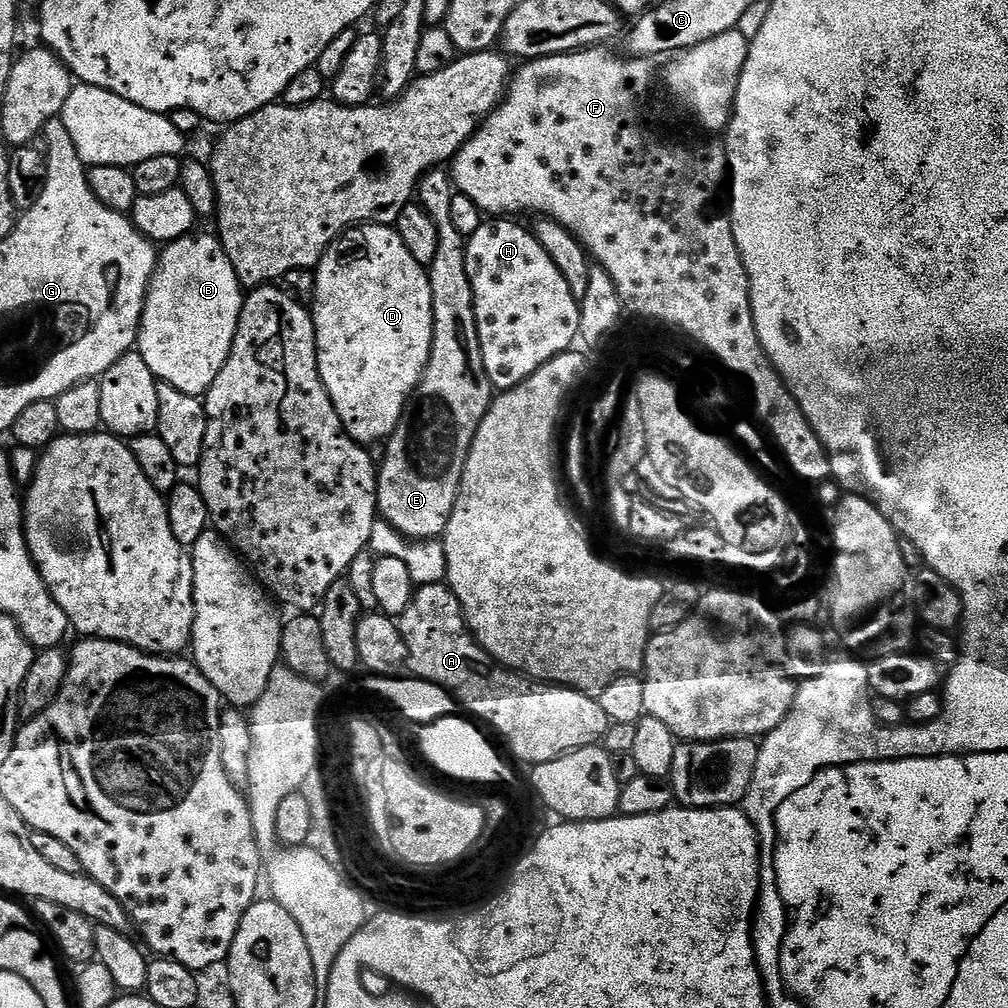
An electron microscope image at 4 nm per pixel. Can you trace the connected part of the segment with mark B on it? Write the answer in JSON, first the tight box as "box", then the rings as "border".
{"box":[136,235,246,397],"border":[[[196,235],[183,236],[159,249],[136,348],[159,383],[203,397],[228,360],[246,292],[219,239]]]}

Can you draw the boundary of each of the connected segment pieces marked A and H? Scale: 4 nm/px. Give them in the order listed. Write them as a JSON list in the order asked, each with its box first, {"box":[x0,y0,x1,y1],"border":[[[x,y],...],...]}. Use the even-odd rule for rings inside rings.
[{"box":[398,583,609,766],"border":[[[447,583],[417,587],[410,606],[404,611],[403,616],[399,617],[398,623],[402,638],[408,647],[406,664],[409,669],[412,667],[411,675],[447,690],[463,711],[465,708],[466,711],[473,712],[477,721],[485,720],[508,743],[509,750],[522,763],[528,764],[527,766],[556,760],[559,756],[565,756],[566,753],[579,748],[593,747],[609,728],[606,710],[602,710],[595,695],[576,688],[537,686],[535,683],[525,682],[519,675],[497,664],[469,632],[464,622],[464,611],[461,610],[458,598]]]},{"box":[464,218,580,390],"border":[[[512,218],[489,219],[482,226],[478,226],[472,236],[467,237],[464,245],[466,274],[472,287],[480,353],[486,374],[496,390],[518,386],[546,362],[569,351],[579,337],[580,306],[574,294],[570,294],[570,286],[566,286],[558,266],[554,266],[550,254],[546,254],[544,247],[536,241],[535,235],[514,221]]]}]

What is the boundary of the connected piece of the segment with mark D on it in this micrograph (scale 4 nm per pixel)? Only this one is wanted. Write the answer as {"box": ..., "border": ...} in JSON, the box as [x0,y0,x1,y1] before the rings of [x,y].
{"box":[310,224,434,446],"border":[[[362,224],[353,226],[340,233],[332,241],[327,250],[324,251],[324,257],[314,269],[315,288],[313,290],[313,299],[310,305],[314,330],[316,331],[316,357],[318,358],[318,370],[322,382],[326,386],[326,394],[342,422],[342,426],[348,431],[348,437],[356,441],[357,444],[373,446],[379,442],[387,441],[388,437],[394,434],[398,422],[402,418],[404,408],[408,405],[408,399],[416,391],[418,382],[428,365],[430,350],[432,349],[432,327],[434,326],[434,310],[432,309],[432,295],[430,294],[430,282],[428,273],[414,258],[410,255],[410,250],[402,243],[402,238],[397,234],[395,227],[386,224]]]}

